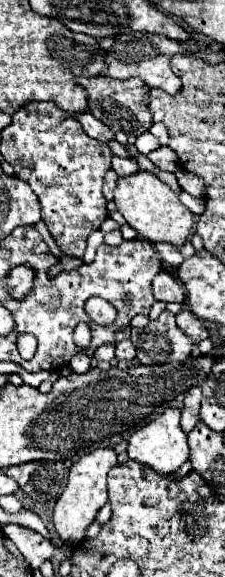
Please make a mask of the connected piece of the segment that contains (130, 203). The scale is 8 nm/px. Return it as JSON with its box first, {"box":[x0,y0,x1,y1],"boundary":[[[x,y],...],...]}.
{"box":[114,171,194,247],"boundary":[[[138,171],[128,177],[118,177],[118,185],[114,189],[114,203],[118,213],[122,213],[126,223],[144,241],[150,241],[150,243],[166,241],[176,247],[182,247],[192,233],[194,215],[180,203],[178,195],[172,193],[172,189],[152,173]]]}

